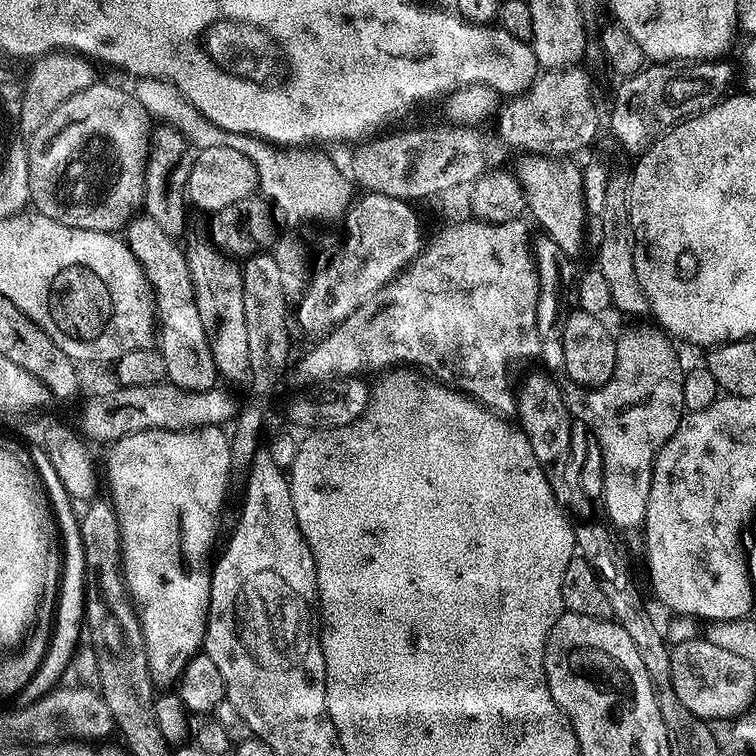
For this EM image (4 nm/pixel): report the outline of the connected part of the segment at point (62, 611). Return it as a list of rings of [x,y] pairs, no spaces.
[[[42,446],[33,447],[31,453],[31,467],[34,469],[42,488],[42,483],[44,483],[44,488],[48,491],[52,512],[56,515],[57,526],[60,527],[61,538],[59,537],[59,539],[62,541],[63,564],[60,572],[60,592],[57,594],[55,627],[52,629],[48,649],[41,664],[30,680],[18,691],[18,697],[20,697],[18,704],[22,708],[37,704],[43,696],[48,695],[63,681],[60,679],[67,674],[68,667],[71,666],[72,659],[76,656],[76,647],[80,644],[80,631],[84,628],[84,568],[86,569],[86,561],[84,558],[84,539],[80,533],[80,520],[78,515],[76,516],[75,510],[72,509],[74,507],[72,497],[66,494],[66,486],[62,486],[62,478],[58,478],[58,470],[54,470],[54,465],[50,463],[50,454],[46,454],[46,450]]]

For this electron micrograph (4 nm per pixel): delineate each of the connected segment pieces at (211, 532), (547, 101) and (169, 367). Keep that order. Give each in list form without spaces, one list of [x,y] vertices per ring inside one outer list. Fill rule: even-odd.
[[[206,427],[206,428],[195,428],[192,431],[185,432],[171,432],[170,430],[164,429],[148,429],[142,430],[141,433],[130,434],[129,436],[117,439],[115,443],[111,446],[112,456],[110,458],[110,478],[114,482],[114,494],[118,498],[116,501],[117,511],[120,513],[121,517],[121,535],[124,537],[124,565],[125,565],[125,577],[129,581],[129,591],[133,594],[133,599],[138,603],[138,614],[141,618],[141,624],[144,630],[144,641],[148,647],[148,661],[150,662],[150,674],[152,675],[153,681],[157,685],[163,686],[163,684],[168,684],[171,682],[179,681],[180,676],[184,673],[184,670],[188,663],[193,660],[196,655],[203,649],[204,646],[204,635],[206,634],[206,626],[208,625],[208,595],[212,589],[212,575],[210,573],[210,560],[208,564],[208,555],[212,552],[212,543],[216,540],[216,527],[220,524],[220,511],[224,508],[224,499],[228,496],[228,479],[234,475],[234,467],[232,465],[231,458],[231,442],[230,436],[223,427]]]
[[[559,66],[544,70],[533,84],[519,96],[513,96],[508,105],[499,109],[496,132],[508,148],[533,157],[568,158],[571,152],[580,152],[602,128],[602,112],[596,105],[592,76],[583,66]]]
[[[147,214],[133,216],[126,225],[127,232],[127,246],[134,258],[138,258],[156,302],[158,351],[166,362],[167,383],[194,392],[217,387],[214,355],[195,302],[194,282],[187,268],[185,249],[179,248],[174,237],[166,234],[166,230],[162,230],[162,226]]]

